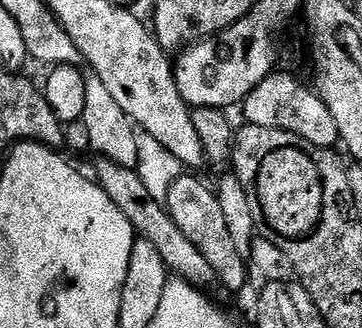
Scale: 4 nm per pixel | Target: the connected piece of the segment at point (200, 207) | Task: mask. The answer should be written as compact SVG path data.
M183 175L179 179L175 179L175 183L164 201L164 206L168 209L175 227L179 227L179 231L189 233L191 229L189 233L191 243L195 243L195 247L199 247L199 255L203 255L203 259L207 259L207 263L211 263L217 276L216 284L230 289L233 293L239 292L248 283L249 277L251 278L251 269L247 264L247 259L239 255L235 242L228 233L227 223L225 223L223 210L219 208L216 192L210 186L208 189L197 178L197 175Z

